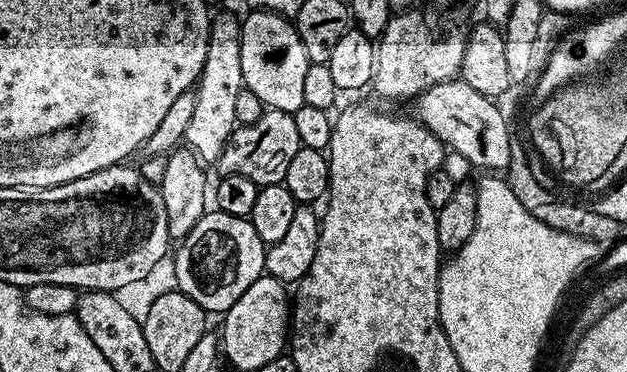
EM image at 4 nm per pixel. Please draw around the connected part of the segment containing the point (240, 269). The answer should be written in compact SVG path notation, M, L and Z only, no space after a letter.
M218 208L203 213L201 220L197 220L197 224L193 224L191 231L176 246L179 247L176 250L174 247L173 250L173 258L175 254L174 285L211 316L225 315L227 310L233 308L233 304L241 299L245 290L265 274L263 265L267 251L261 236L257 236L253 224L248 219L229 216L224 210Z

